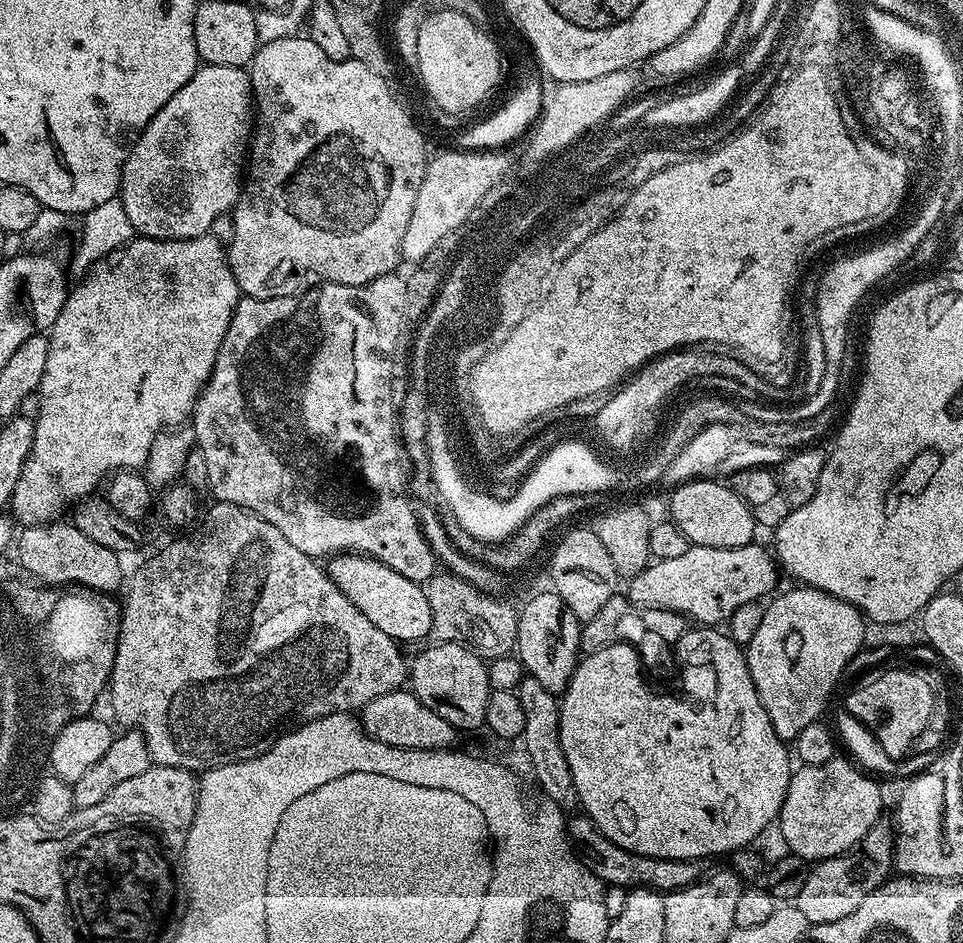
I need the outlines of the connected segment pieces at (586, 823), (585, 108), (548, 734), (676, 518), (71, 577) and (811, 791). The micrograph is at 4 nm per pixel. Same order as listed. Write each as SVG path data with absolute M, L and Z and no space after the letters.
M586 814L579 815L567 817L568 839L575 845L574 851L580 863L585 864L588 870L594 873L605 886L629 890L654 888L661 894L667 894L696 883L698 879L697 861L654 858L631 852L614 842L610 842L610 838L606 838L606 834L602 834L602 830L598 830L598 826Z
M623 68L620 71L611 71L599 78L587 79L586 82L560 84L556 90L545 99L541 108L540 119L533 125L529 135L528 146L532 156L543 156L568 144L570 138L574 138L578 132L582 132L582 126L588 126L595 122L594 118L603 121L611 116L613 111L622 108L629 99L632 88L638 84L635 69Z
M525 675L524 681L516 687L515 694L518 702L522 702L522 711L526 714L526 730L522 737L522 745L524 744L524 752L532 763L537 786L545 792L543 795L546 799L557 804L561 810L575 809L578 801L574 778L570 774L570 762L566 762L566 754L562 754L557 693L546 690L546 686L538 682L538 678Z
M705 478L703 480L692 480L688 484L680 484L678 487L671 489L670 496L672 501L669 502L668 508L670 511L671 520L676 523L678 530L682 530L682 534L686 534L689 545L701 544L702 546L718 546L719 548L733 548L734 546L746 546L747 544L753 543L754 537L752 536L756 532L756 520L754 517L753 509L748 507L748 503L742 499L739 494L733 492L731 487L727 483L721 482L716 478Z
M53 522L50 524L31 524L24 532L15 537L14 552L20 564L32 576L37 576L44 586L73 586L93 588L109 594L116 594L126 580L124 568L120 565L121 557L111 552L106 546L98 546L82 530L78 530L71 522Z
M837 758L822 766L805 764L797 773L786 790L786 798L780 807L778 825L786 840L789 853L800 856L805 862L819 862L831 856L840 856L859 844L860 839L881 819L880 788L868 772L861 770L847 759Z

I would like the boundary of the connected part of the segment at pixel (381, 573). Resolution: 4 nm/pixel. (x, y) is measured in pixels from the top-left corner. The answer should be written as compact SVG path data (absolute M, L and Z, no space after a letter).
M337 554L327 561L328 577L336 583L338 590L382 630L382 634L390 634L397 642L404 640L424 640L432 625L432 611L428 601L428 593L417 581L398 574L390 566L373 560L370 556L359 554Z

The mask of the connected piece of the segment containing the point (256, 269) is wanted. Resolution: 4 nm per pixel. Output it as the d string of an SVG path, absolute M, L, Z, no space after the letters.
M295 34L286 38L275 39L274 41L266 41L261 43L256 49L256 57L252 59L250 65L250 75L252 78L252 100L254 101L254 131L250 136L250 155L246 160L246 175L242 180L240 196L230 215L233 220L234 236L231 243L227 245L226 255L228 265L234 274L234 278L238 282L241 293L245 296L253 296L254 298L282 298L283 296L295 296L307 289L309 286L315 286L321 282L326 284L365 284L379 276L385 276L387 272L396 272L398 266L396 263L401 263L402 253L402 238L406 234L406 226L410 226L410 214L414 214L414 202L418 198L418 190L422 186L422 178L424 177L424 165L426 163L426 155L424 156L424 141L425 134L411 133L408 124L408 117L403 114L398 114L395 109L397 103L393 101L388 90L386 90L386 82L381 73L375 72L367 68L362 62L351 58L342 62L334 62L330 58L326 58L326 54L322 54L322 50L318 50L318 46L314 46L314 42L307 35Z

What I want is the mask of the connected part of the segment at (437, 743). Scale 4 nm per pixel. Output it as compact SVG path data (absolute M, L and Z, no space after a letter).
M401 690L382 694L366 702L366 706L360 709L358 719L361 728L368 736L373 736L378 742L395 748L409 748L410 750L448 750L458 736L458 729L446 718L434 714L430 706L426 706L410 690Z

